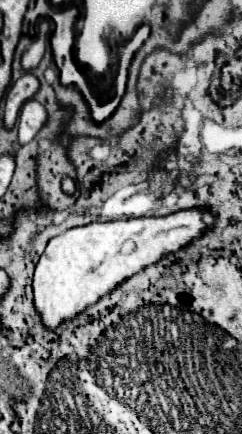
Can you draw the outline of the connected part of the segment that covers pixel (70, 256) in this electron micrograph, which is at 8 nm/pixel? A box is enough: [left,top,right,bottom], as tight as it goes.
[32,208,210,330]

